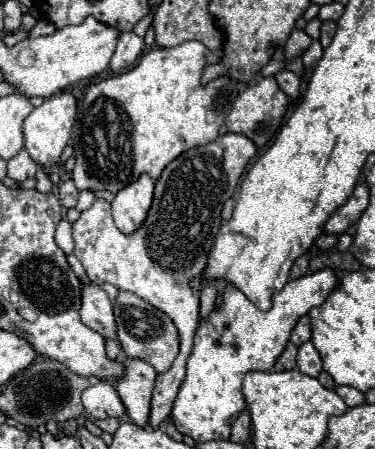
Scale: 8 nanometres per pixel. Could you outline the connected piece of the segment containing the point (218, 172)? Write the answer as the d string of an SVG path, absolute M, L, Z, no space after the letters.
M226 134L226 136L218 136L212 144L208 144L204 150L202 148L194 148L190 152L180 154L176 160L172 160L162 176L156 180L156 192L154 192L154 202L148 210L148 216L144 220L144 224L128 234L122 234L110 214L110 204L102 198L98 198L88 210L84 210L80 214L80 218L72 224L72 234L74 234L74 254L76 258L82 262L88 278L94 284L104 284L110 282L114 284L118 290L124 292L132 292L138 298L142 298L144 302L152 304L154 308L158 308L160 312L164 312L178 328L180 334L180 354L174 360L172 368L164 374L156 376L156 386L154 386L154 396L152 396L152 412L150 412L150 426L160 426L160 422L164 422L170 412L172 412L172 404L176 400L178 388L184 382L184 374L186 374L186 360L192 352L194 346L194 334L196 328L200 324L200 288L204 286L204 268L208 264L208 254L214 246L214 238L222 226L222 218L220 218L220 210L222 204L234 196L234 190L238 186L238 180L248 164L248 160L256 154L256 146L250 138L242 136L242 134Z

